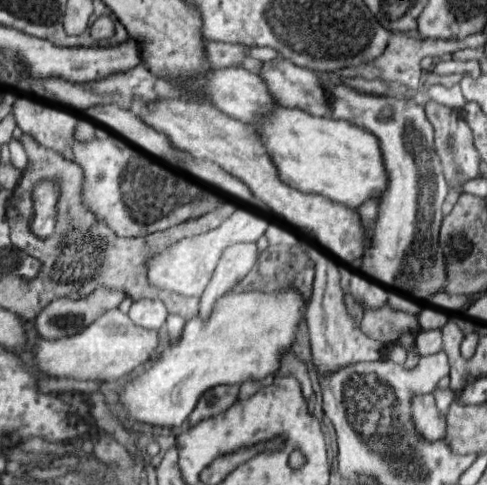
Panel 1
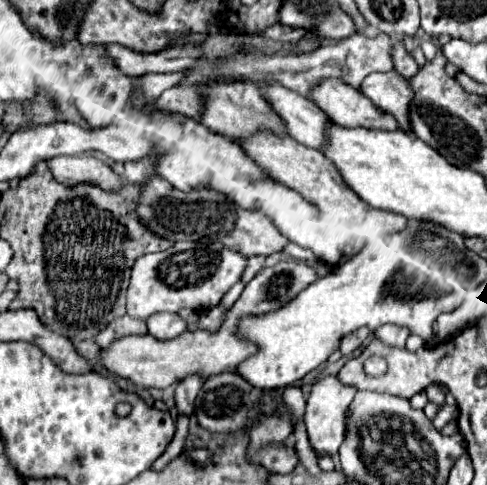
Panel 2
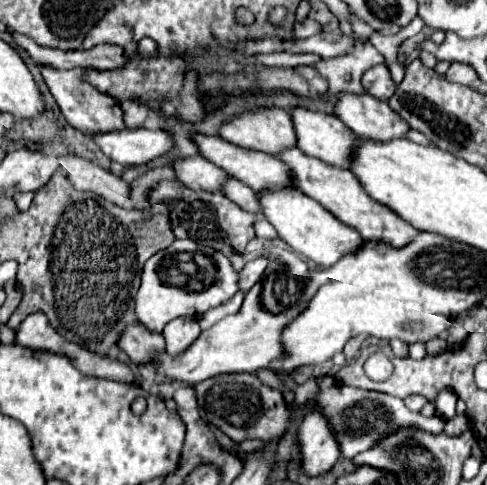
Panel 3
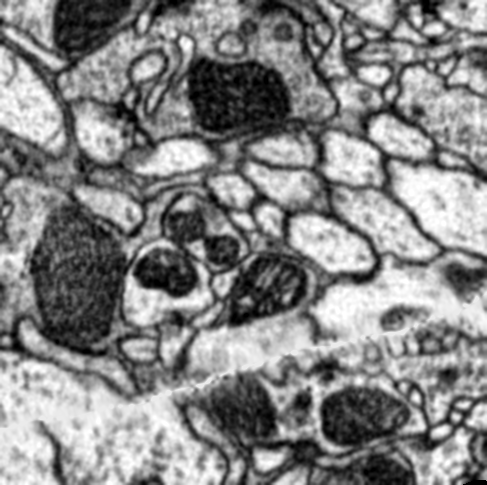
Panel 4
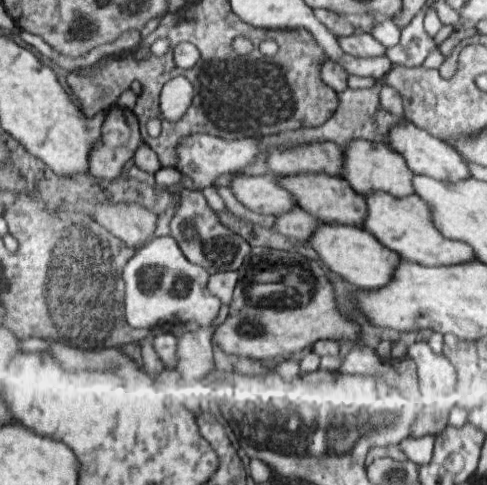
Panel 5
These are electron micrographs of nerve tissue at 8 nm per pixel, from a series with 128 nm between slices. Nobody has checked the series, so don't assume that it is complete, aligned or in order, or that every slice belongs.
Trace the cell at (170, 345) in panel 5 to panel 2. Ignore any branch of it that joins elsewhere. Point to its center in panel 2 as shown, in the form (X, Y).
(127, 326)

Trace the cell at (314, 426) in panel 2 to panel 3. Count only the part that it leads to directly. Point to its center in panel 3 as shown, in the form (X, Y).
(320, 449)

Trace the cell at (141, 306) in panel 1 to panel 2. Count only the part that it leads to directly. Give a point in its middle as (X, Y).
(164, 327)

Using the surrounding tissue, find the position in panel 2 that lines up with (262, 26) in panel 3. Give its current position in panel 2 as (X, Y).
(268, 27)

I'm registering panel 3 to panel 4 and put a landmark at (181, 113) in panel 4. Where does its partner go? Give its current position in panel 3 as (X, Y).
(177, 106)

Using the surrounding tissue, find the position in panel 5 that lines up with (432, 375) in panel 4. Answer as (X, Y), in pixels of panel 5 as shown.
(419, 380)

